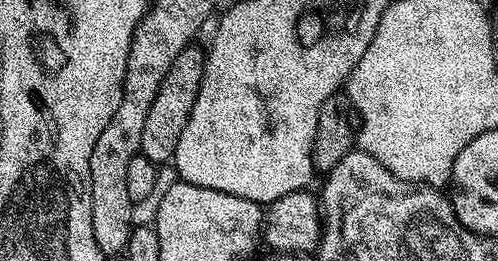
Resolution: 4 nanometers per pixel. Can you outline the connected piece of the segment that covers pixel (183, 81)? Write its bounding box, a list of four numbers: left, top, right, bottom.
[139,46,205,166]

